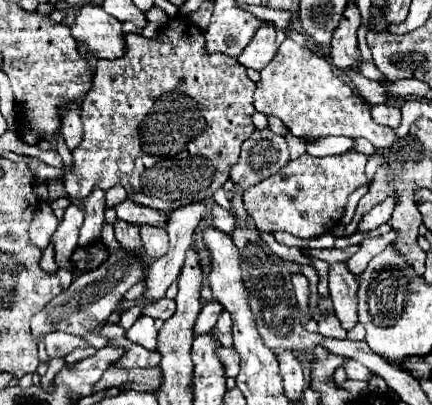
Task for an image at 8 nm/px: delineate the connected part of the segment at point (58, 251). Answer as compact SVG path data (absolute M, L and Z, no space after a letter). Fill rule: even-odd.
M70 204L64 212L64 218L60 220L56 232L50 236L50 242L54 246L54 258L56 258L56 266L68 270L74 278L78 276L78 268L72 262L72 252L78 246L78 232L82 228L82 220L84 220L84 212L80 206Z

